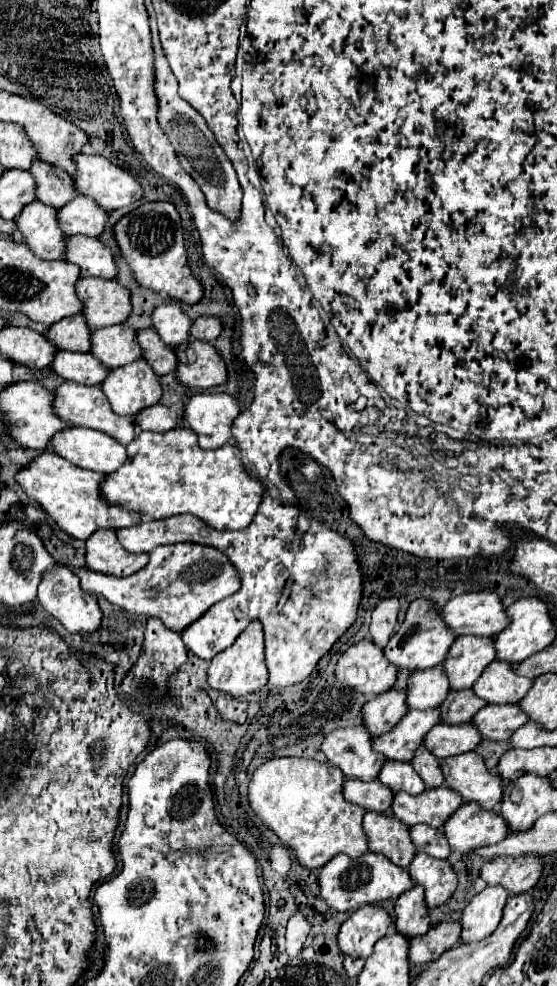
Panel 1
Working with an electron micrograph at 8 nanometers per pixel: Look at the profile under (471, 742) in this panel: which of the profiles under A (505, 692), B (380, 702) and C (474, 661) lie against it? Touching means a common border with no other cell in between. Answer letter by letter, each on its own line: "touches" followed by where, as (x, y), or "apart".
A: apart
B: apart
C: apart

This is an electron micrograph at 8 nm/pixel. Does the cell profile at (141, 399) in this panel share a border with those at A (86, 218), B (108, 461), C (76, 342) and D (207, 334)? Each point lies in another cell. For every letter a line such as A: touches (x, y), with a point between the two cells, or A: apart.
A: apart
B: apart
C: apart
D: apart

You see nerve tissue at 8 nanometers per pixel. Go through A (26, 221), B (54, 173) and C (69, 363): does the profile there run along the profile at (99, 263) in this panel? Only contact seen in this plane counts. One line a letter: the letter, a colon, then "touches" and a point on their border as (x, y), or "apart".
A: touches (64, 247)
B: apart
C: apart

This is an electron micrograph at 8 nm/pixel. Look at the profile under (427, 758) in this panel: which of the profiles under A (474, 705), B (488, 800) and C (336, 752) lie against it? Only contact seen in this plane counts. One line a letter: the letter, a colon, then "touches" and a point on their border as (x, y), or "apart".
A: apart
B: touches (441, 772)
C: apart

